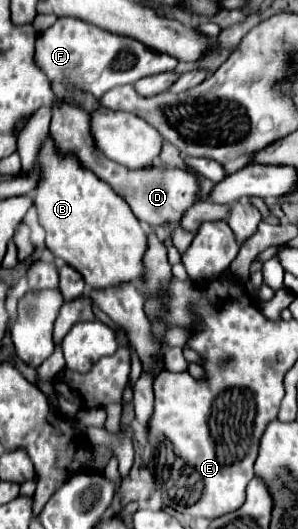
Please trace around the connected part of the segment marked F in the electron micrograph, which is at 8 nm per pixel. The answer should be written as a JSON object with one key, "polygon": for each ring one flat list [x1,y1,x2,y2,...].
{"polygon":[[61,17,53,23,53,27,41,33,37,37,35,53,37,65,49,75,53,91,57,91,59,99,65,99,67,83,73,83,75,87,81,87,101,99,101,95,117,85,129,85,143,77,167,73,177,67,177,59,165,53,157,53,135,39,113,35,75,17]]}

